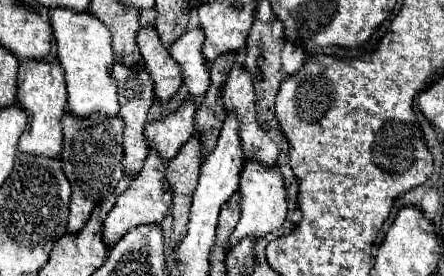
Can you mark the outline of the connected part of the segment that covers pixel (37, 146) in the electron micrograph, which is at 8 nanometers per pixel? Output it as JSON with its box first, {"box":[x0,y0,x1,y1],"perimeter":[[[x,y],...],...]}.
{"box":[16,60,66,158],"perimeter":[[[58,60],[22,62],[18,72],[16,102],[28,116],[28,126],[20,136],[18,150],[24,154],[40,154],[40,156],[58,158],[62,152],[60,118],[66,112],[66,84],[64,84],[62,66],[58,64]]]}

